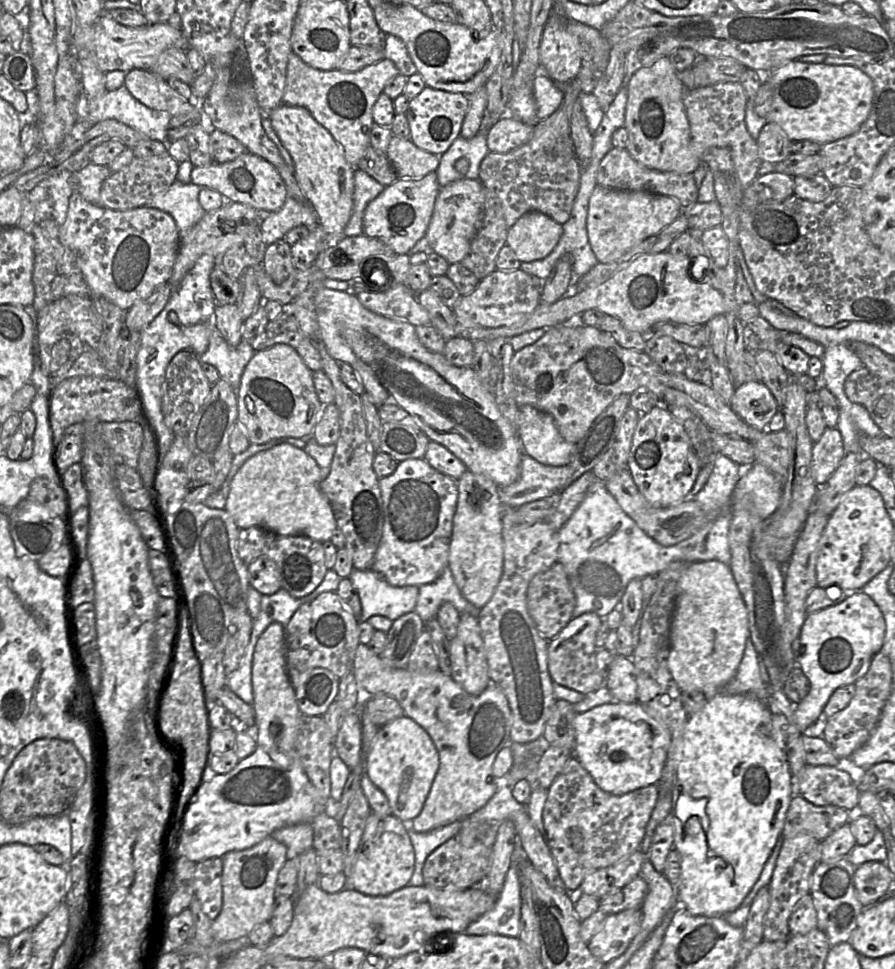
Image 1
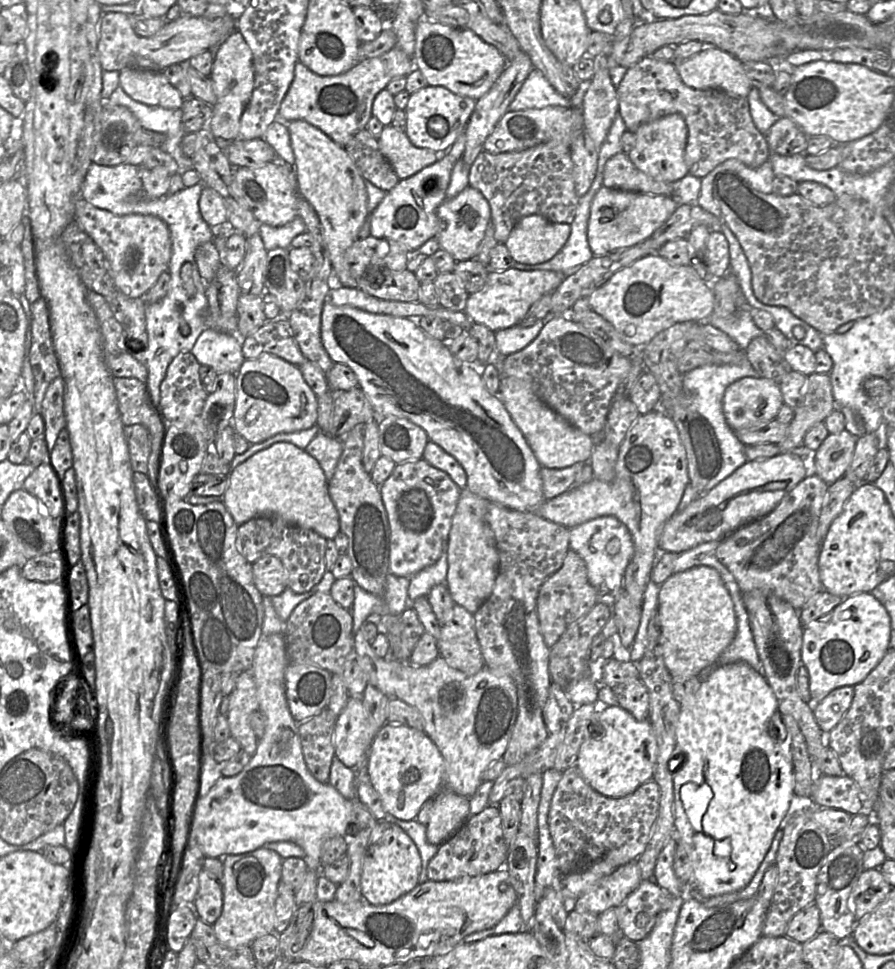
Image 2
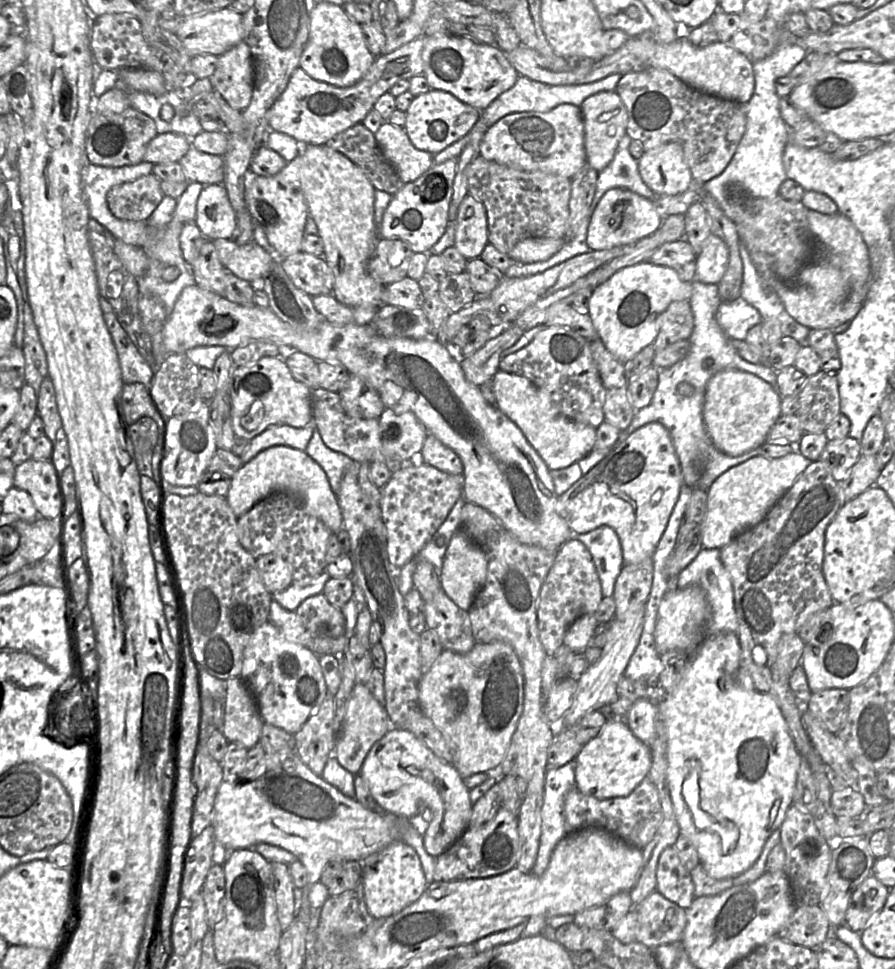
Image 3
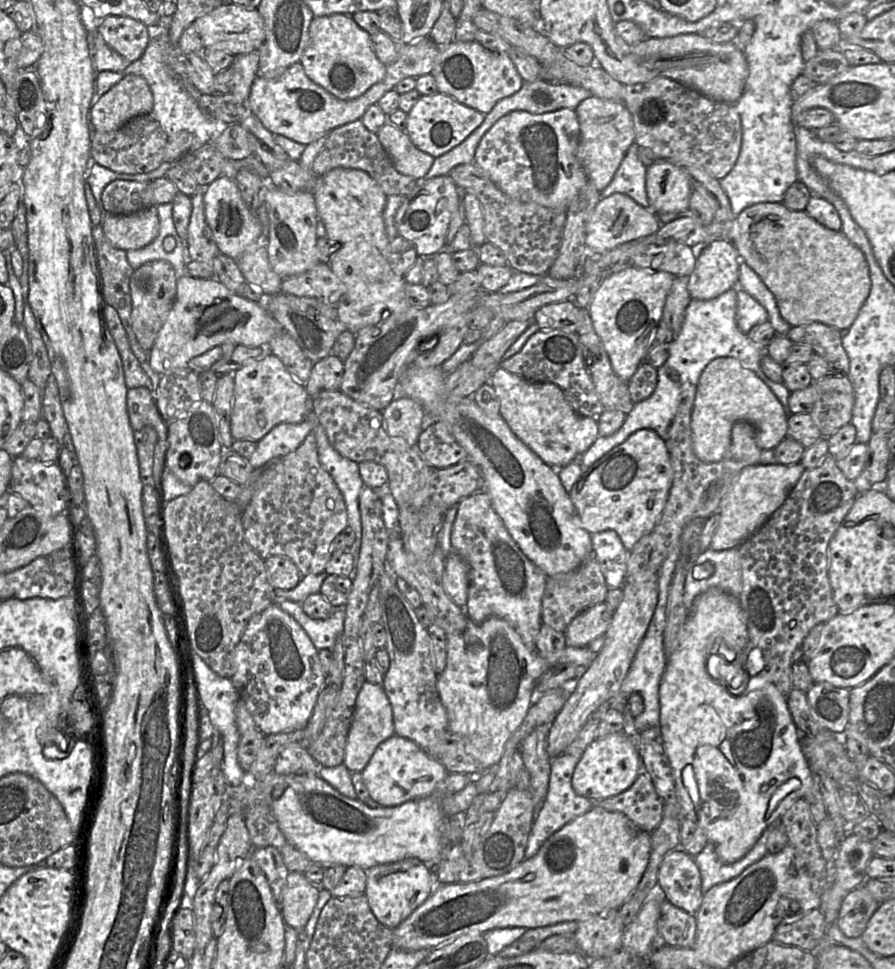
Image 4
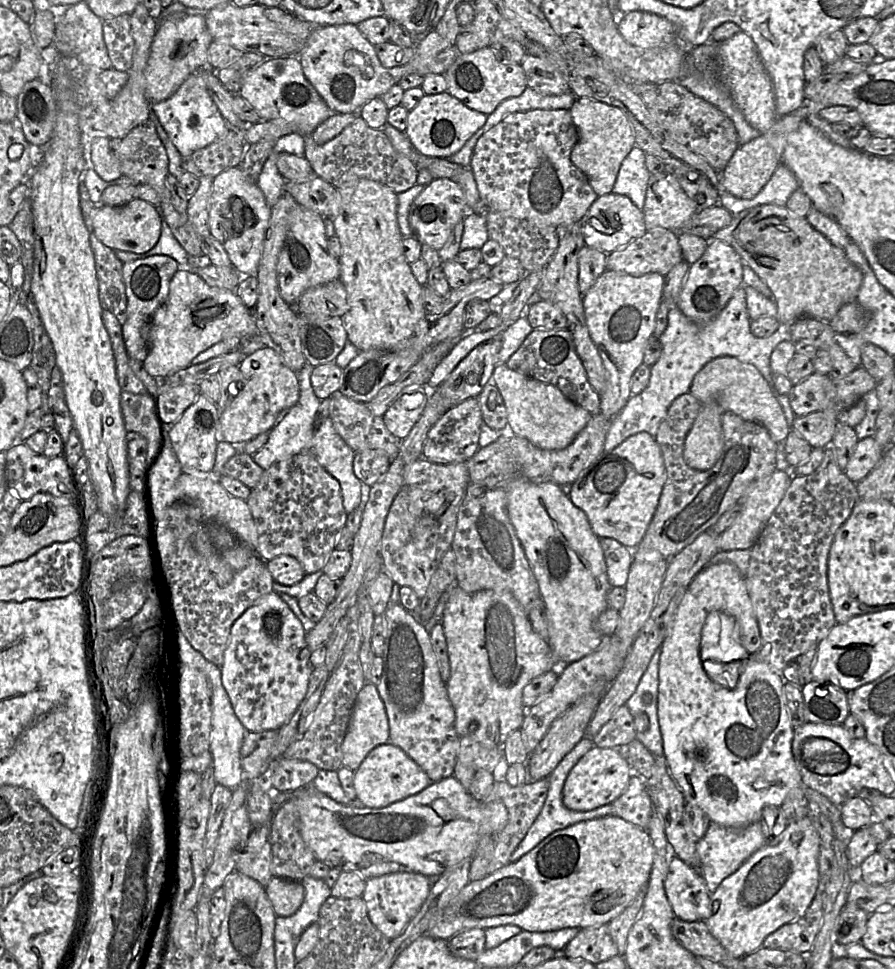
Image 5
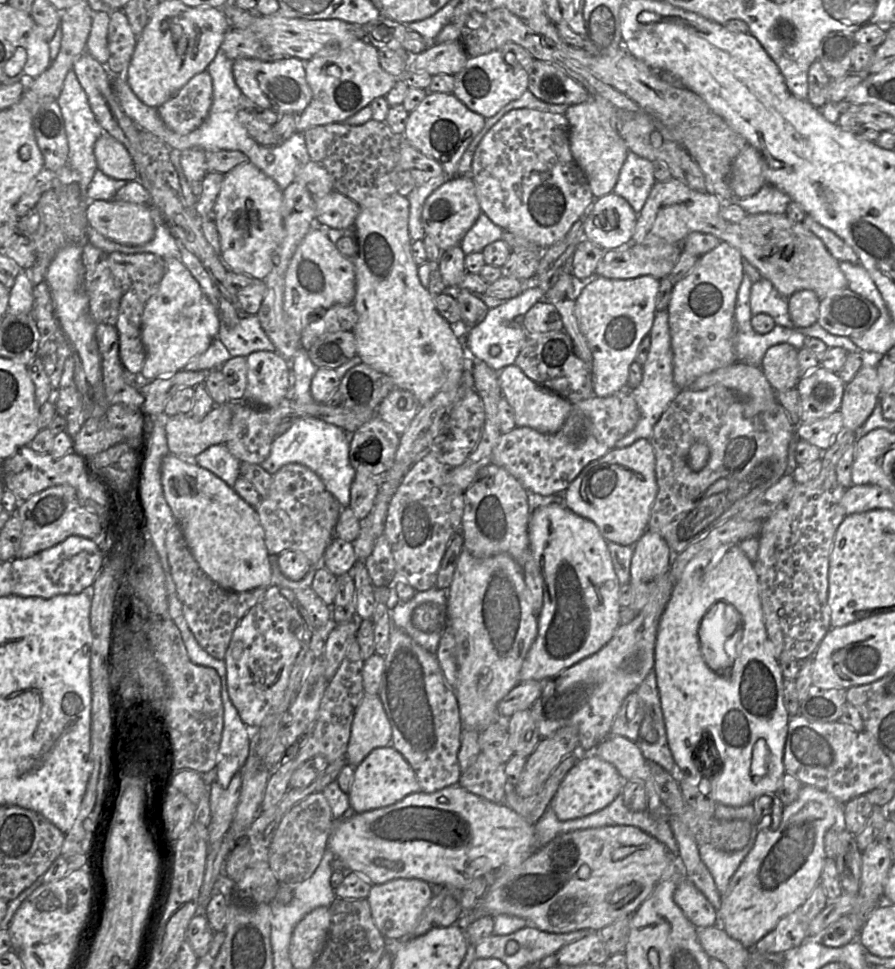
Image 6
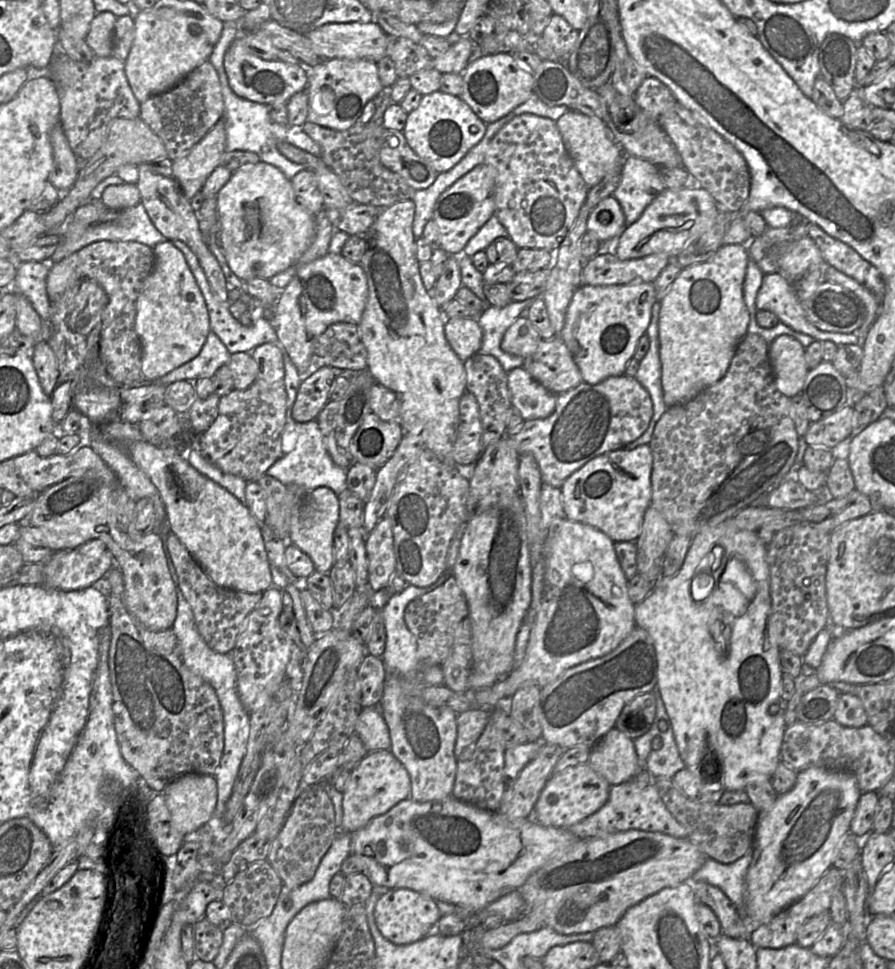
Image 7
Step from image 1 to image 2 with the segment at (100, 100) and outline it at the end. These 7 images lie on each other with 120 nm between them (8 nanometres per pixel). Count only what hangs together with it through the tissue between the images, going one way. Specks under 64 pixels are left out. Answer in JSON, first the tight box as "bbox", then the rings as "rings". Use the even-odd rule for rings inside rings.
{"bbox":[104,85,194,174],"rings":[[[120,85],[104,104],[125,106],[135,115],[142,128],[165,133],[167,139],[159,148],[176,161],[177,173],[183,174],[194,169],[191,157],[186,156],[181,149],[185,134],[181,124],[182,108],[168,109],[146,105],[132,99]]]}

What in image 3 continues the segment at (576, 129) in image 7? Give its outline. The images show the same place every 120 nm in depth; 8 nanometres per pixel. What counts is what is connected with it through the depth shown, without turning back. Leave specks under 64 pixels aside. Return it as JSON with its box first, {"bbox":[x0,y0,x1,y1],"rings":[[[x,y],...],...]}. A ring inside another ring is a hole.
{"bbox":[580,91,628,172],"rings":[[[601,91],[591,95],[580,108],[584,122],[586,162],[600,172],[612,161],[620,140],[627,134],[628,114],[615,91]]]}

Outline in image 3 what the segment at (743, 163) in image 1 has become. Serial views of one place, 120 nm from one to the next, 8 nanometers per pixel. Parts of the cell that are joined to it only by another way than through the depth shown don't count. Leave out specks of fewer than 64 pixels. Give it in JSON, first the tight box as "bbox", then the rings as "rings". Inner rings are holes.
{"bbox":[615,67,746,184],"rings":[[[646,67],[627,72],[621,76],[615,92],[628,114],[627,135],[642,143],[645,151],[669,142],[679,142],[695,184],[704,184],[725,170],[746,130],[745,105],[695,90],[664,69]]]}

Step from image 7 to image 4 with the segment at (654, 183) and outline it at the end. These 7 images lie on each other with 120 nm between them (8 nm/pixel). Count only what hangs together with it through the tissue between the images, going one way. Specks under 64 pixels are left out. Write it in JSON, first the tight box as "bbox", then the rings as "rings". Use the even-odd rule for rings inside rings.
{"bbox":[600,143,650,207],"rings":[[[633,143],[627,150],[621,164],[608,186],[600,192],[600,199],[613,193],[623,193],[639,205],[650,207],[646,191],[647,167],[638,157],[638,145]]]}

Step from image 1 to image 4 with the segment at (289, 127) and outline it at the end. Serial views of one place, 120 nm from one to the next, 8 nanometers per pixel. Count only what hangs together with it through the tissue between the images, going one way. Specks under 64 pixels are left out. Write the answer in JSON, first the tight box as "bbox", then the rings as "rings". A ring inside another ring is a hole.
{"bbox":[314,168,411,334],"rings":[[[334,168],[316,179],[314,198],[319,219],[326,229],[326,236],[341,244],[341,248],[328,262],[332,272],[346,288],[346,294],[342,296],[337,307],[340,324],[351,333],[357,334],[361,329],[379,323],[385,311],[406,312],[411,307],[404,292],[406,281],[404,277],[394,273],[388,263],[390,240],[383,217],[387,195],[378,183],[363,170]]]}

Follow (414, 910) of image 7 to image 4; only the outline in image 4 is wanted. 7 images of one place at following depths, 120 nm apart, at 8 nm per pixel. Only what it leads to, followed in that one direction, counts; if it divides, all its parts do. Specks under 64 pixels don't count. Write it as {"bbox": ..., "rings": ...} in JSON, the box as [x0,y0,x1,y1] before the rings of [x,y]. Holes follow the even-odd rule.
{"bbox":[365,858,435,929],"rings":[[[414,858],[376,865],[367,870],[365,896],[376,919],[390,929],[395,929],[423,904],[435,888],[435,873],[428,864]]]}

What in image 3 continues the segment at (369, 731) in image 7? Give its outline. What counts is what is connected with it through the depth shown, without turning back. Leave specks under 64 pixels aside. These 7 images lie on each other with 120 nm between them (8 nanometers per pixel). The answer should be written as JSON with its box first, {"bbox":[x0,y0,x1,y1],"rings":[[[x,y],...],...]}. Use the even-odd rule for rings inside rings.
{"bbox":[333,683,392,773],"rings":[[[356,683],[347,703],[341,731],[337,737],[333,755],[348,772],[360,773],[371,747],[392,727],[383,704],[370,693],[365,683]]]}

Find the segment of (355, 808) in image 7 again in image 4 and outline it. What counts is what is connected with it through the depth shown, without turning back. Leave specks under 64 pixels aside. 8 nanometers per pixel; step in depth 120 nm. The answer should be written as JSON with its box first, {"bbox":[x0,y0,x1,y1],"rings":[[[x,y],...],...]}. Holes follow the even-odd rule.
{"bbox":[361,734,448,807],"rings":[[[393,734],[376,748],[361,774],[370,798],[382,807],[394,807],[437,792],[448,771],[416,743]]]}

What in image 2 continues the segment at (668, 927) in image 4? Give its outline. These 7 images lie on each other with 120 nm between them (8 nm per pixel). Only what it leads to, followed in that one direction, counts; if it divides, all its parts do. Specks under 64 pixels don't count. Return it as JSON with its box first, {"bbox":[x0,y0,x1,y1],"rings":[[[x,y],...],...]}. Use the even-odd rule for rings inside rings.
{"bbox":[616,880,671,942],"rings":[[[641,880],[627,899],[616,907],[621,935],[633,942],[646,938],[658,915],[669,908],[671,896],[653,880]]]}

